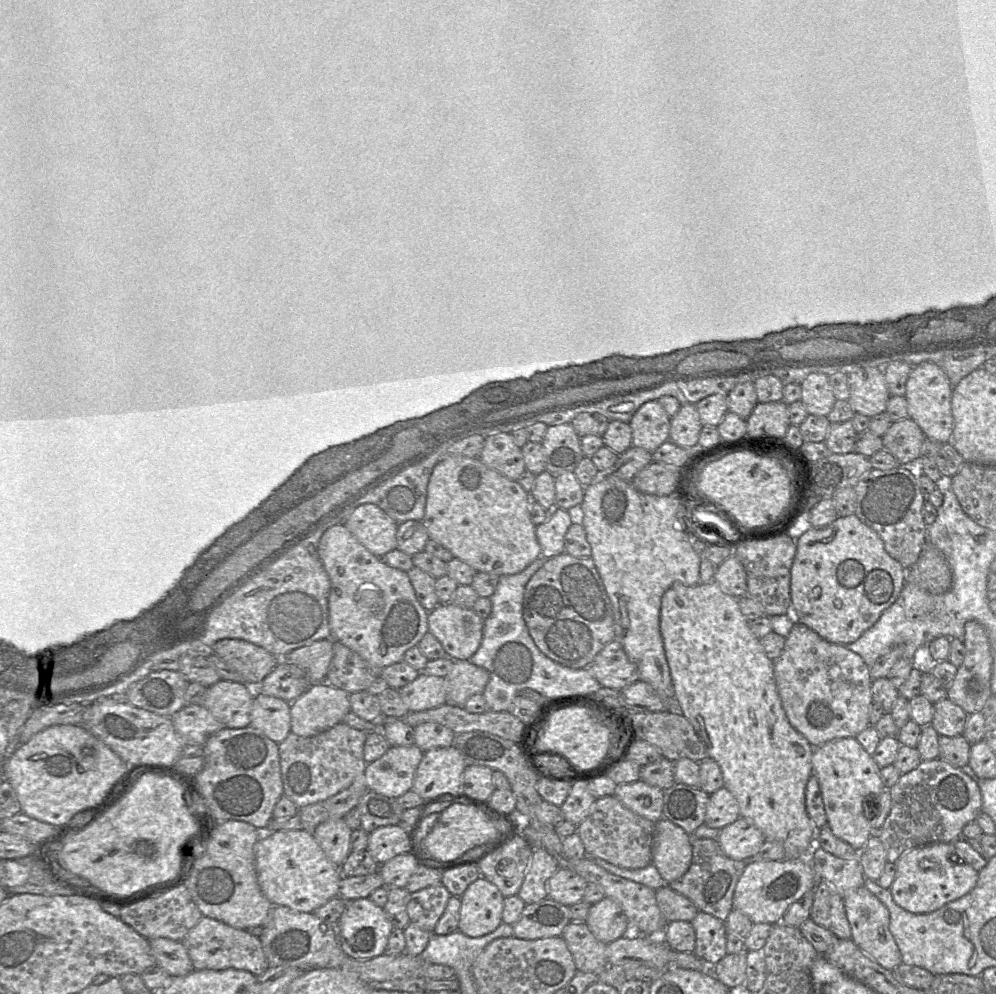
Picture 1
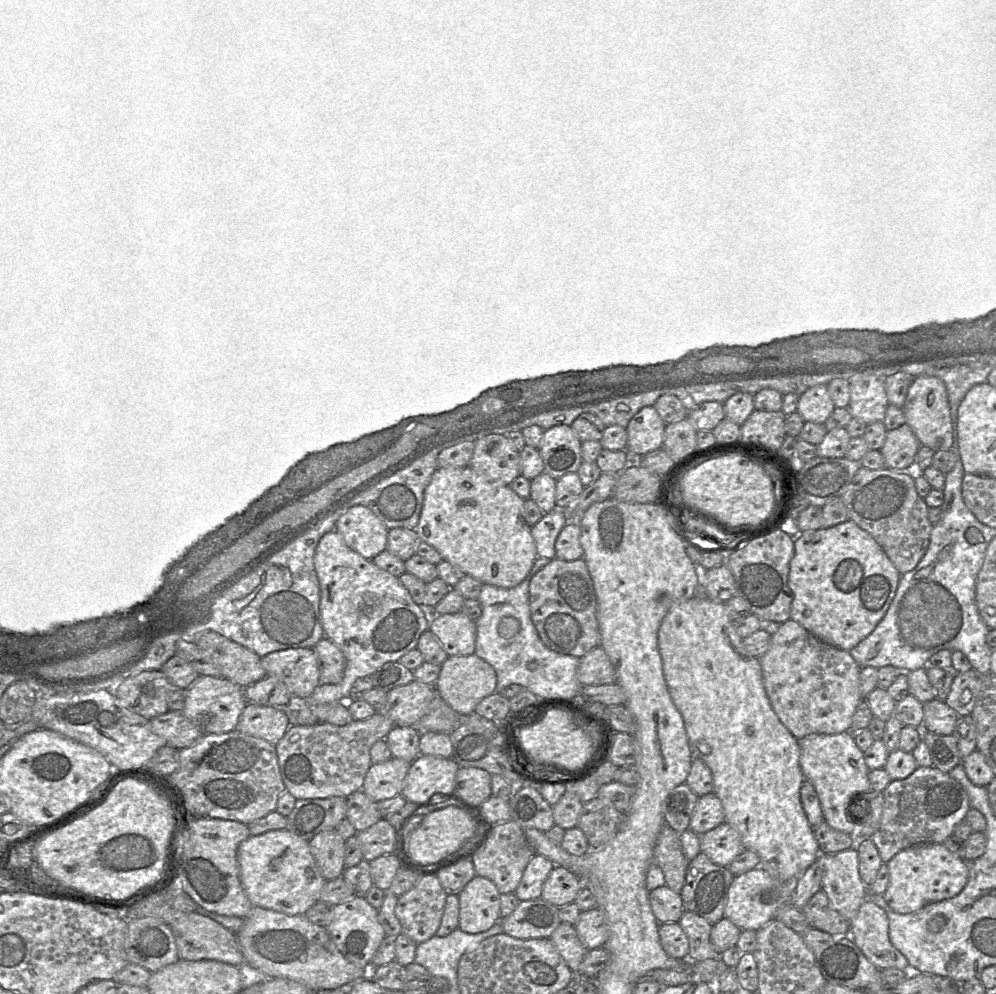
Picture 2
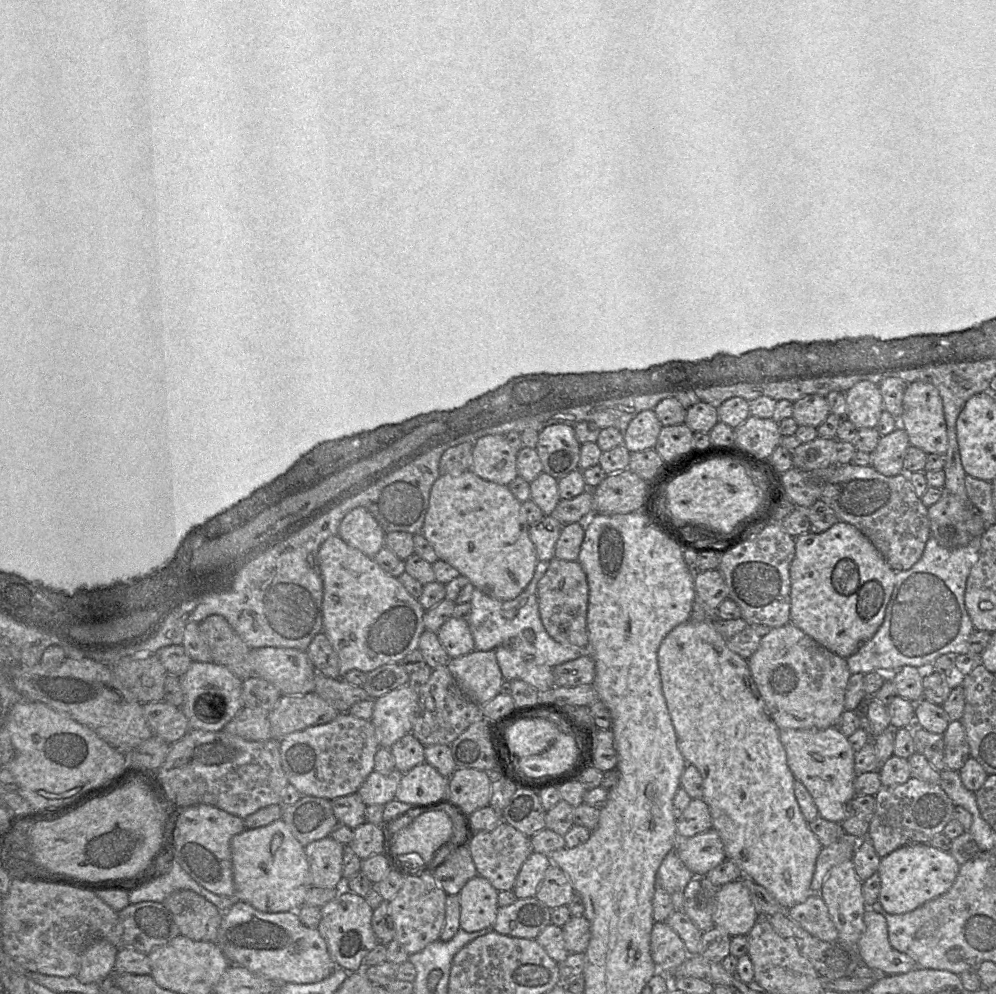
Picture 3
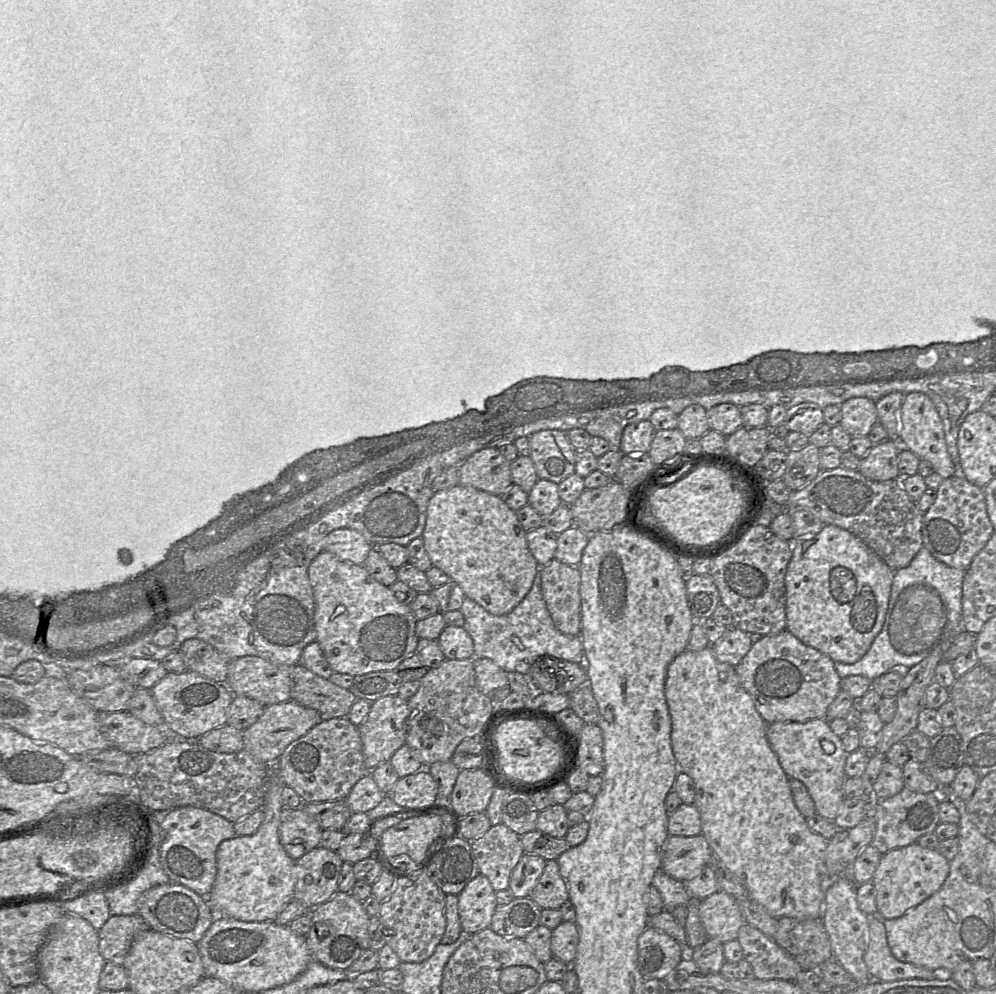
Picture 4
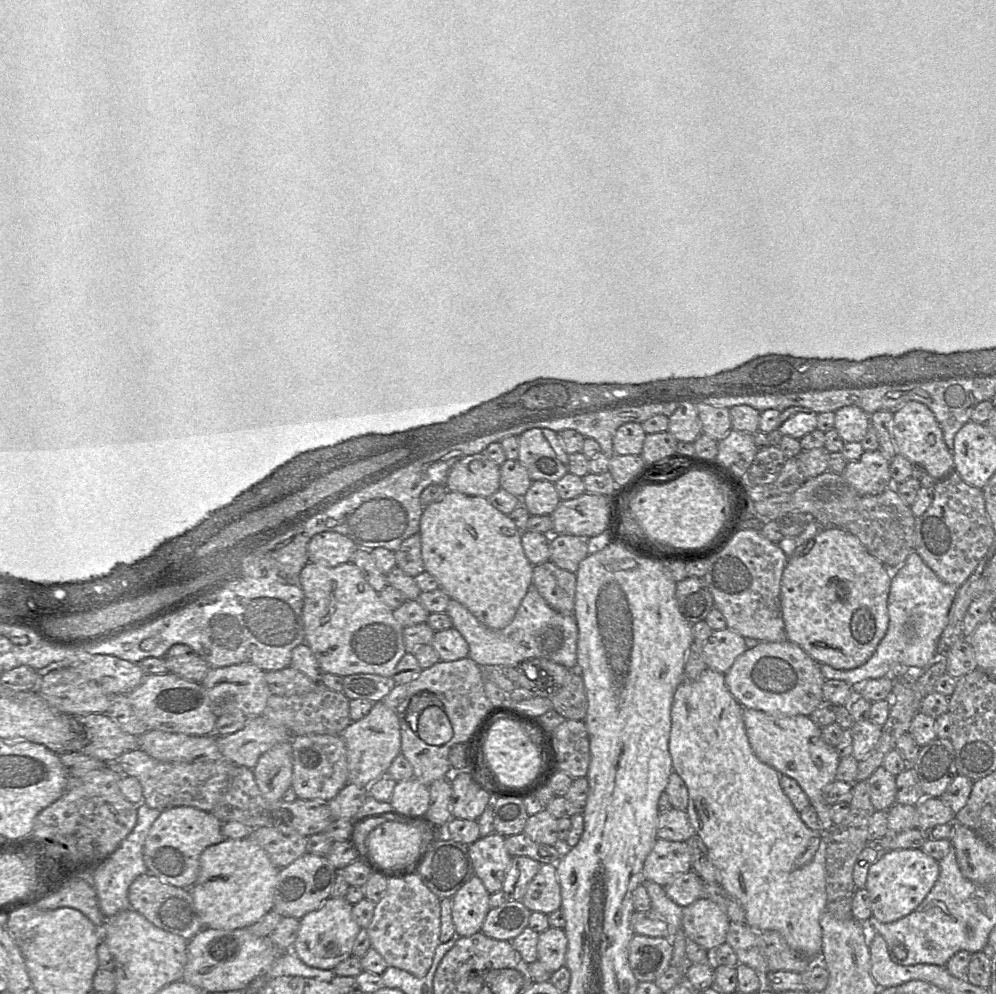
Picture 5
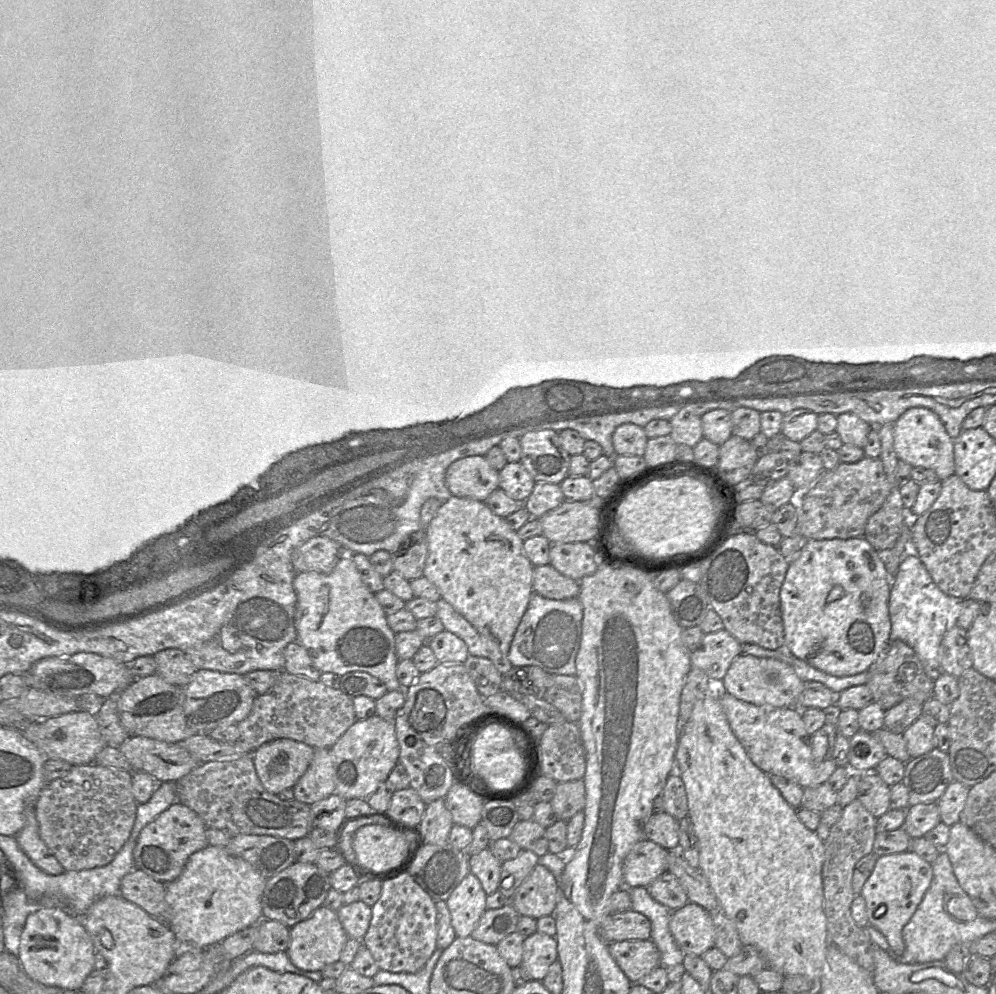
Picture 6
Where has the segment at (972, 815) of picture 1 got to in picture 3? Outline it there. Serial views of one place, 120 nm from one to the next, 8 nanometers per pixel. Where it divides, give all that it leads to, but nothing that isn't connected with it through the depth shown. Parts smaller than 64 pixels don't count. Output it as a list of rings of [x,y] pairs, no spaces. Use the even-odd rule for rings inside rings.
[[[915,777],[903,784],[882,786],[875,799],[875,813],[867,838],[880,858],[905,845],[929,843],[953,819],[955,805],[940,784],[931,784]]]

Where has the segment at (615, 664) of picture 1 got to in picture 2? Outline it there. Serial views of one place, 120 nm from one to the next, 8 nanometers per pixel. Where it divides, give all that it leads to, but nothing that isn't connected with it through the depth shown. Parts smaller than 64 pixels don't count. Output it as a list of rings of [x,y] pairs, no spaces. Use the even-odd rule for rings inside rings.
[[[597,646],[580,658],[577,679],[582,685],[616,683],[616,671],[602,647]]]

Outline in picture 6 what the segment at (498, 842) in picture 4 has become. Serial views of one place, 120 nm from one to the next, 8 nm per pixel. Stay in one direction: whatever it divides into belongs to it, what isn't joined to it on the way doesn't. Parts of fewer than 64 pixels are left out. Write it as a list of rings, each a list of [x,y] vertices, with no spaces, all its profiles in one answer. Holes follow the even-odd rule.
[[[489,847],[469,856],[470,873],[478,878],[487,895],[498,891],[502,862],[498,860]]]

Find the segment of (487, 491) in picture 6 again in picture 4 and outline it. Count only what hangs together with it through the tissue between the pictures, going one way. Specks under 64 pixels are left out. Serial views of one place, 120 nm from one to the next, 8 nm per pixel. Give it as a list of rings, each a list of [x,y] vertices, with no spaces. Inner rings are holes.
[[[485,448],[459,466],[459,482],[501,496],[512,482],[511,463],[498,448]]]

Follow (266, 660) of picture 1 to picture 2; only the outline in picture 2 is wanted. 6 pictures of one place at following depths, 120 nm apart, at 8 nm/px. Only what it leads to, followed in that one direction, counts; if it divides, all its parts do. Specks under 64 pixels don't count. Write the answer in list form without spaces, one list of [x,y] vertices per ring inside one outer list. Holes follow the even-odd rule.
[[[216,632],[204,633],[197,642],[190,643],[195,643],[211,657],[213,662],[219,667],[222,677],[231,680],[242,688],[262,680],[267,675],[261,663],[262,657]]]

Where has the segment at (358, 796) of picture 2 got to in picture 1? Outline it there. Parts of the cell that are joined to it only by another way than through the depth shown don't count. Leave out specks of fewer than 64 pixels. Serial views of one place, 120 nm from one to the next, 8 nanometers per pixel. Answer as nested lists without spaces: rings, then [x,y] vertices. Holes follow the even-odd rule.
[[[367,790],[356,807],[360,812],[361,829],[367,833],[382,826],[399,825],[405,810],[396,798],[384,796],[373,790]]]

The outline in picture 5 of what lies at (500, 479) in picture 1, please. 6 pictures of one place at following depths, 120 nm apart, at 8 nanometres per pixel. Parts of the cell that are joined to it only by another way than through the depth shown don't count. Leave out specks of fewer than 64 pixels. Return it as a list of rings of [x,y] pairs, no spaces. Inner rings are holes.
[[[448,491],[438,501],[431,503],[424,508],[420,521],[421,551],[425,571],[434,576],[446,594],[453,600],[464,605],[481,623],[488,628],[499,630],[508,626],[514,619],[516,612],[526,595],[530,584],[532,584],[534,566],[525,555],[522,546],[522,534],[514,521],[506,514],[500,512],[490,504],[486,497],[470,496],[460,492]]]

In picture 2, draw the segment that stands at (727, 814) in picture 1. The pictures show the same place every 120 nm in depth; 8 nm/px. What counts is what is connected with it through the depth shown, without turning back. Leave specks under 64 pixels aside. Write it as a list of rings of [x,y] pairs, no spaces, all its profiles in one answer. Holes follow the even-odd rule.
[[[713,793],[699,797],[691,815],[689,830],[702,835],[724,823],[725,815],[722,803]]]

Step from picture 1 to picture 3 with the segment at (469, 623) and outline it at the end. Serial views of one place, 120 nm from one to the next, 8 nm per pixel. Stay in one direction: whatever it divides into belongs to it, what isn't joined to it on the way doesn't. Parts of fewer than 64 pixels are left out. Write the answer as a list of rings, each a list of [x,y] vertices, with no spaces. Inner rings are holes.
[[[451,617],[436,632],[437,638],[450,659],[464,656],[475,650],[468,622]]]

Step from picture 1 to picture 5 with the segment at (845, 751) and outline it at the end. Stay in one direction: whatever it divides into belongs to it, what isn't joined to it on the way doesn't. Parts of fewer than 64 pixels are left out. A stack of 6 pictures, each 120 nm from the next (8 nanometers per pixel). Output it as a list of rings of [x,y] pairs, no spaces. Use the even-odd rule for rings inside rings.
[[[749,708],[743,709],[743,721],[750,746],[757,758],[780,774],[796,780],[817,813],[821,832],[831,830],[834,825],[831,806],[824,800],[823,789],[835,781],[841,757],[835,747],[823,740],[822,729],[806,715],[770,714]]]

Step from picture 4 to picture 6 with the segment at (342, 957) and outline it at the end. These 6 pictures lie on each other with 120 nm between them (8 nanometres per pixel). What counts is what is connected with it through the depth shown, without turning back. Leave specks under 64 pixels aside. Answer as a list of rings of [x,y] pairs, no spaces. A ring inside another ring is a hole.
[[[323,905],[317,908],[310,917],[290,928],[290,945],[286,952],[297,968],[321,972],[327,965],[340,961],[342,949],[348,939],[337,911]]]

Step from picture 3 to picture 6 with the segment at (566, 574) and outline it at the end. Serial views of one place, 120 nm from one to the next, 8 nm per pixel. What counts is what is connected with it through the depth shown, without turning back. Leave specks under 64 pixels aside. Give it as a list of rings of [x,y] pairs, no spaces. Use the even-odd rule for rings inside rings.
[[[551,564],[534,566],[533,591],[545,598],[564,600],[578,597],[579,582],[569,578]]]

